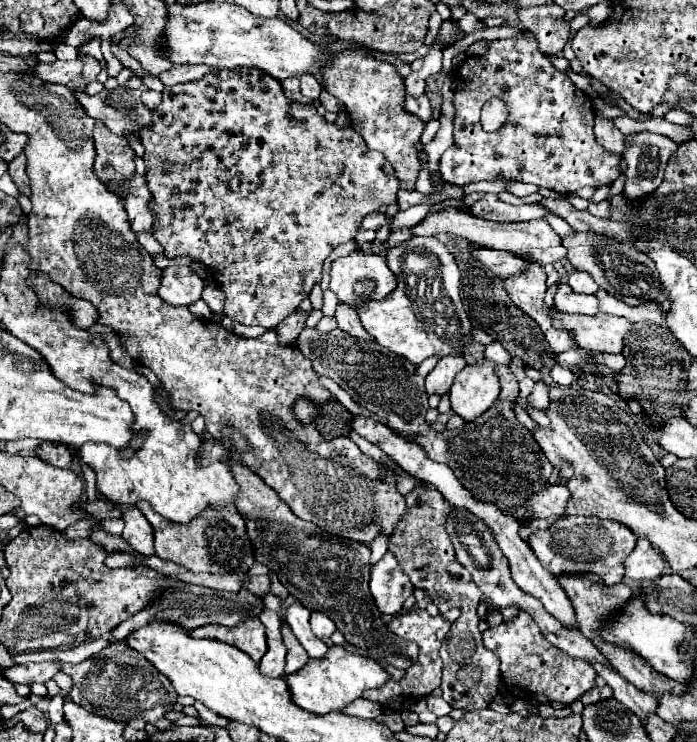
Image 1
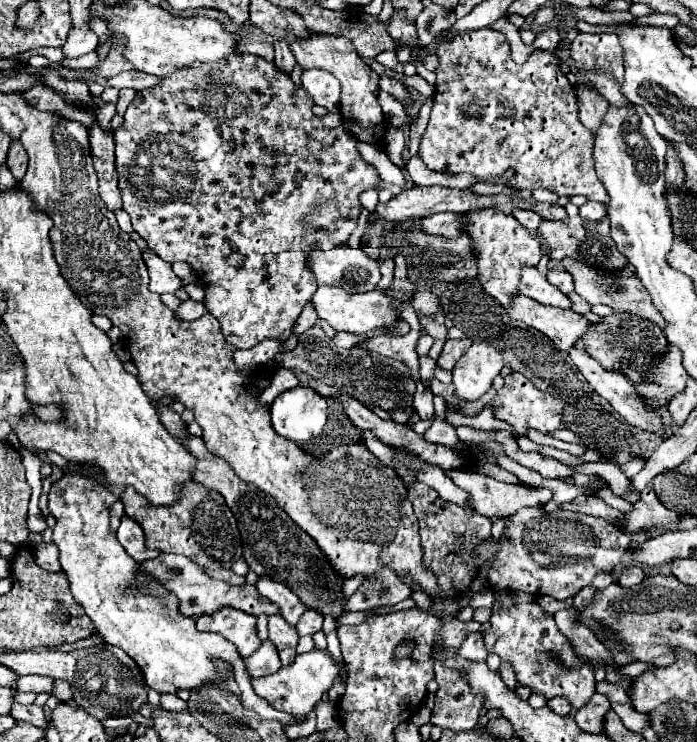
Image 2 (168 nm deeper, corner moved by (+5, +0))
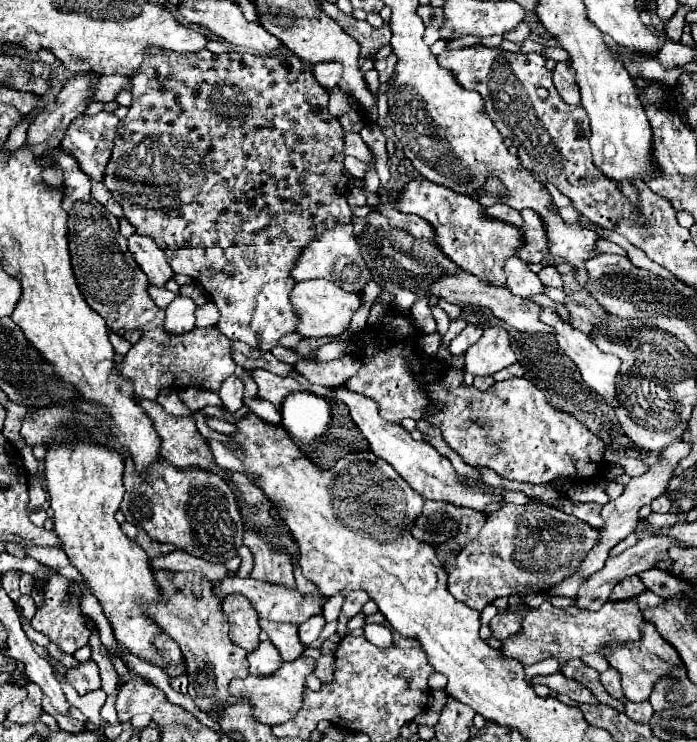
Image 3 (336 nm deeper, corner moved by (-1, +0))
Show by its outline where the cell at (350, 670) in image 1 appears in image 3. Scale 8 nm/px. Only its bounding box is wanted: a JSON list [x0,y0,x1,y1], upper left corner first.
[225,655,315,725]

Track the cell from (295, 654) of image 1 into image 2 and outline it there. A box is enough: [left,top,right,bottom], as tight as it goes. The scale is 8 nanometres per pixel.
[269,615,299,665]

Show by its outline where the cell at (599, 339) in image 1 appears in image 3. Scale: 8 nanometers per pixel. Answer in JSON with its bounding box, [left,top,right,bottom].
[429,271,553,333]

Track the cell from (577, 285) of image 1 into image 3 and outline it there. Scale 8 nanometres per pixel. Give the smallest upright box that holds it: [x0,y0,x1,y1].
[537,265,563,287]

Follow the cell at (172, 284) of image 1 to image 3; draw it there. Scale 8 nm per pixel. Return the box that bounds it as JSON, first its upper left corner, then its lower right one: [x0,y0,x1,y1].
[127,233,173,287]

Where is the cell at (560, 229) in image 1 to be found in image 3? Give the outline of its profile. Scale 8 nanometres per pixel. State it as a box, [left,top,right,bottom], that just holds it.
[483,203,523,225]

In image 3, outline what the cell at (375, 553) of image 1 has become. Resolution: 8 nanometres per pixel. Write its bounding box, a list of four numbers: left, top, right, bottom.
[322,593,344,622]

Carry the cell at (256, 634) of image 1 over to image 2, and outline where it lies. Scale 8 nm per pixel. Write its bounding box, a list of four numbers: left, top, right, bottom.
[197,609,261,657]

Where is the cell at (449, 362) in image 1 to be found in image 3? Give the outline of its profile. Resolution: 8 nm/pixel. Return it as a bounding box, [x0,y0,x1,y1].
[451,325,483,355]

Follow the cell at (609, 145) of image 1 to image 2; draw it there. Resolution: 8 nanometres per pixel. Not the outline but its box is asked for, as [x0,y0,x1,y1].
[577,85,609,133]

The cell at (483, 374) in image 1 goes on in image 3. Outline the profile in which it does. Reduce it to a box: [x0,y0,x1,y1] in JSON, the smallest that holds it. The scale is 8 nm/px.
[465,327,515,375]

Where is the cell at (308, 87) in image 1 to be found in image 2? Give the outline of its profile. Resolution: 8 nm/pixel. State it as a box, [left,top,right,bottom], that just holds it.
[301,69,339,111]

